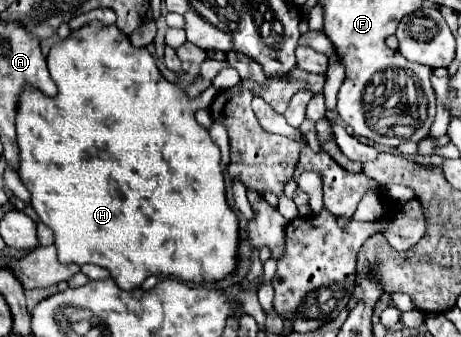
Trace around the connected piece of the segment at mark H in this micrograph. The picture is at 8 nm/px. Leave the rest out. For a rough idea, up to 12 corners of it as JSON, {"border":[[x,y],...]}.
{"border":[[93,21],[23,87],[19,177],[61,263],[217,281],[219,147]]}

